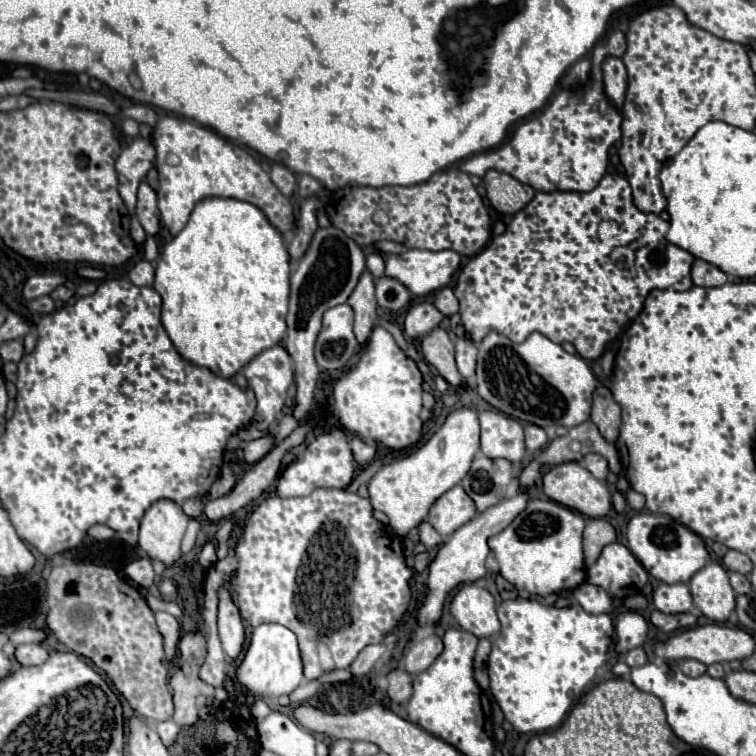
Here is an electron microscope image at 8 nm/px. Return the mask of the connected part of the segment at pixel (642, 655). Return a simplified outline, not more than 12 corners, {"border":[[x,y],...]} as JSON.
{"border":[[635,647],[625,657],[629,667],[645,665],[647,653]]}

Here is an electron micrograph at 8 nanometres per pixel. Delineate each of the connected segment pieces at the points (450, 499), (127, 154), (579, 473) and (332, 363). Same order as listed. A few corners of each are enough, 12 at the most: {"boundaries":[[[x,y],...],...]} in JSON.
{"boundaries":[[[455,485],[437,499],[427,521],[449,537],[471,521],[473,499]],[[135,137],[117,157],[119,193],[135,211],[137,187],[153,165],[155,147]],[[575,461],[543,475],[549,499],[585,517],[611,509],[607,485]],[[349,303],[323,313],[315,361],[333,371],[357,351]]]}

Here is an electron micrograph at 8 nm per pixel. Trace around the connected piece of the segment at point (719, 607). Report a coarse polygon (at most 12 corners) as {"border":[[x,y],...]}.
{"border":[[709,563],[689,581],[699,611],[727,621],[735,591],[727,569]]}

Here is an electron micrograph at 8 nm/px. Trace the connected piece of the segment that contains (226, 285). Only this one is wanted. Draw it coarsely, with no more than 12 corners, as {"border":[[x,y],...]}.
{"border":[[209,197],[155,267],[177,353],[231,379],[285,333],[289,255]]}

